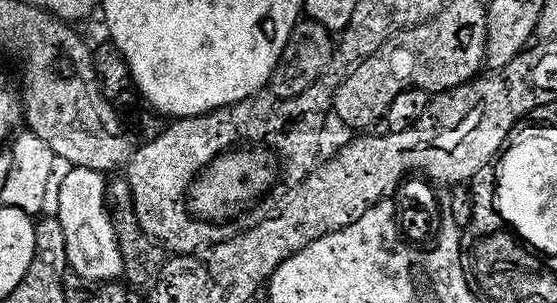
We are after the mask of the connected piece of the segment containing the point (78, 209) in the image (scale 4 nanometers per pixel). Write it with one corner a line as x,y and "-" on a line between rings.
74,168
69,172
71,174
63,180
62,187
58,190
58,211
56,211
66,242
69,269
73,273
78,273
77,277
86,284
117,283
125,275
126,270
106,200
107,179
97,170

